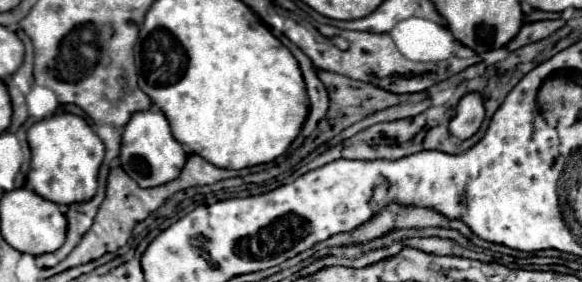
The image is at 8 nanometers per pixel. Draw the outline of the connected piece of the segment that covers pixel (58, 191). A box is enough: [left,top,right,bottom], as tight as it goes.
[25,114,105,204]

